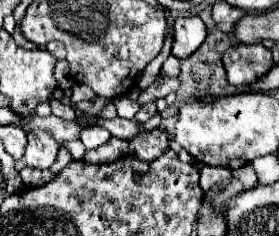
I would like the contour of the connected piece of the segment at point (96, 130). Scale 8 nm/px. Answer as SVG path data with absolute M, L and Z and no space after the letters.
M89 126L81 132L81 142L85 144L87 150L93 150L93 148L99 148L99 146L107 144L109 138L111 138L111 134L101 126Z

